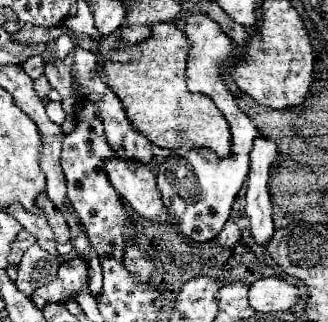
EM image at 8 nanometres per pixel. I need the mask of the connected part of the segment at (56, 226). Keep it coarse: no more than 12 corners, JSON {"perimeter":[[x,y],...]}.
{"perimeter":[[39,193],[35,205],[44,209],[53,239],[67,243],[69,225],[61,211],[47,197]]}

